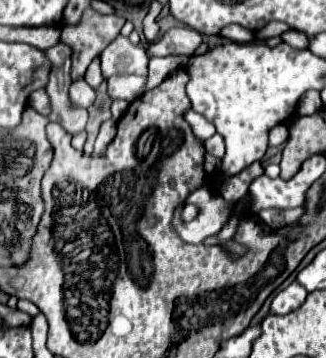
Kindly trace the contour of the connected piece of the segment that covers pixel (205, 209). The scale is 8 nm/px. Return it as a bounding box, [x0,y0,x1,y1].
[174,189,232,245]

